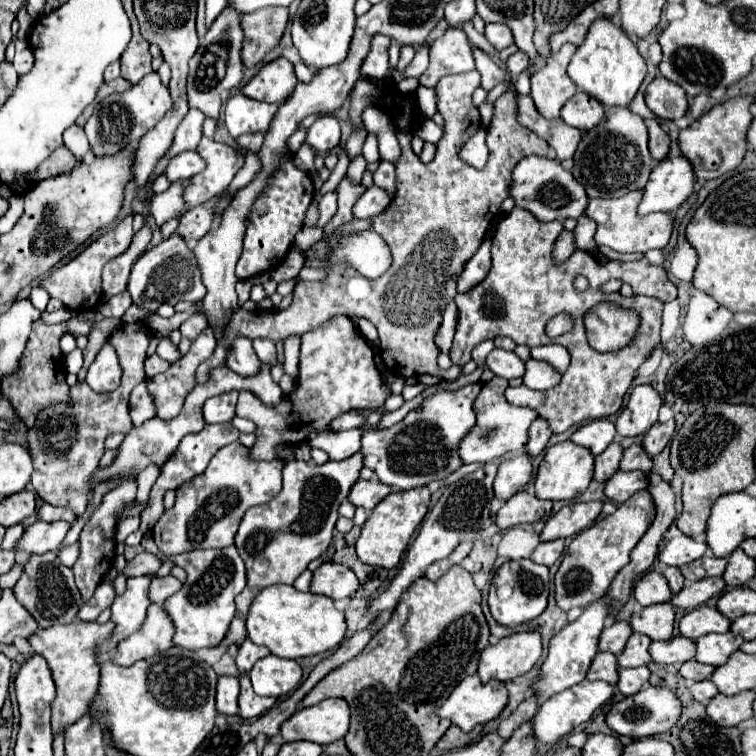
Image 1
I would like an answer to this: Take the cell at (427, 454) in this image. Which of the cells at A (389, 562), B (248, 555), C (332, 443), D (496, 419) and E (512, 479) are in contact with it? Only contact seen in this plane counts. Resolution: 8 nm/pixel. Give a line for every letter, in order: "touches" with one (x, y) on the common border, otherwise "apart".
A: touches (410, 489)
B: touches (363, 458)
C: touches (360, 439)
D: touches (472, 427)
E: apart

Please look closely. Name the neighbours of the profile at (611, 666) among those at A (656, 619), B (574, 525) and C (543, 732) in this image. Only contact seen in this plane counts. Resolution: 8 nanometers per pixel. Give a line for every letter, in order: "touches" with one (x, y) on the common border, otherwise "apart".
A: apart
B: apart
C: touches (600, 680)

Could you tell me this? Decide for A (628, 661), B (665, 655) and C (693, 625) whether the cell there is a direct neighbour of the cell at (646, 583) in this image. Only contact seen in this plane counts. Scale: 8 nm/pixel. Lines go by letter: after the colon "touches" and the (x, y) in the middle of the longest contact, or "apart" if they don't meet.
A: apart
B: apart
C: apart

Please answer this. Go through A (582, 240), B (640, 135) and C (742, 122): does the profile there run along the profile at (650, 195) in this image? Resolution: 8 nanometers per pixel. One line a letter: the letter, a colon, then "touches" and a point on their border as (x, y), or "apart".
A: apart
B: touches (649, 174)
C: touches (691, 165)

